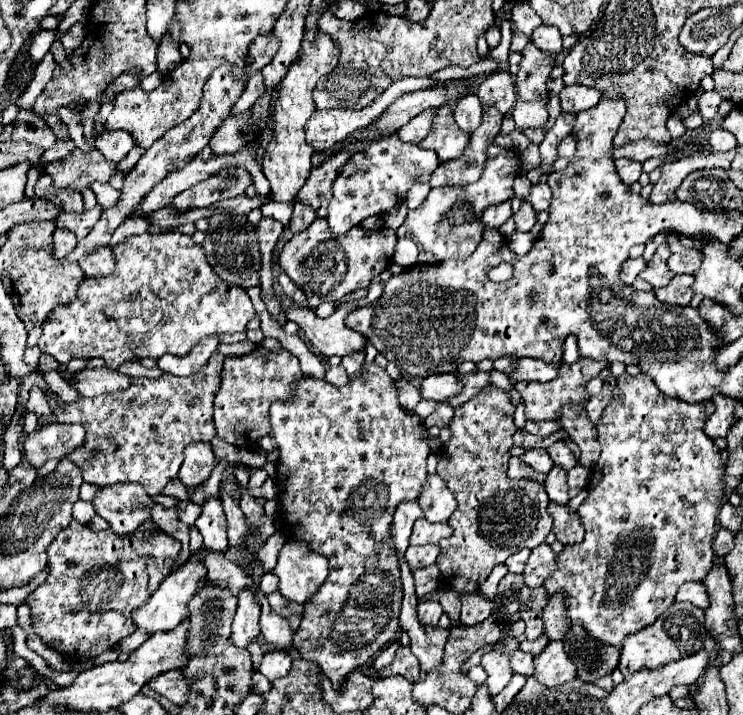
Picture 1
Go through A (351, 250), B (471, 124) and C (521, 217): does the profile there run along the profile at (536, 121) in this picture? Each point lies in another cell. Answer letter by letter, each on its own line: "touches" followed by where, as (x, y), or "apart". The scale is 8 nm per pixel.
A: apart
B: apart
C: apart

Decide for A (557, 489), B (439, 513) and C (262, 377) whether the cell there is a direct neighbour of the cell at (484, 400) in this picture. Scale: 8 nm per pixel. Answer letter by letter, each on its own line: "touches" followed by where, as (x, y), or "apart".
A: touches (546, 492)
B: touches (451, 492)
C: apart

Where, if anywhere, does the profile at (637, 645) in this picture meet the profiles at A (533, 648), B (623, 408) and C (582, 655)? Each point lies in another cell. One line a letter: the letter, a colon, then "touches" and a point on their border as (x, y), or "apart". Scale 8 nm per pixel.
A: apart
B: touches (647, 625)
C: touches (619, 657)

